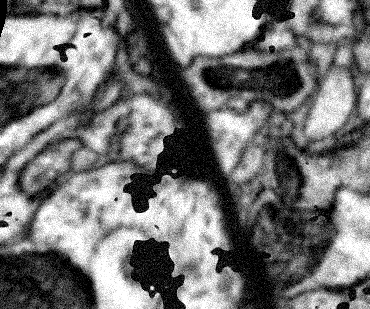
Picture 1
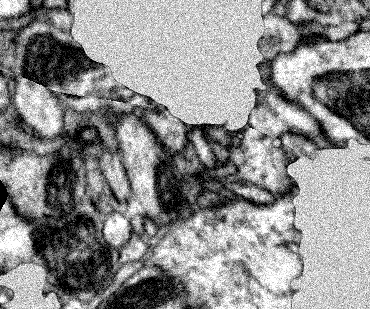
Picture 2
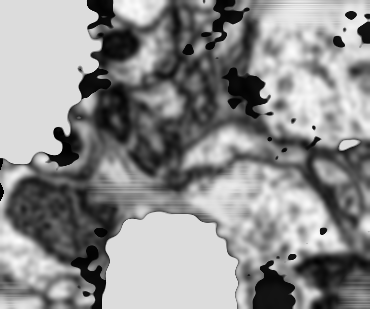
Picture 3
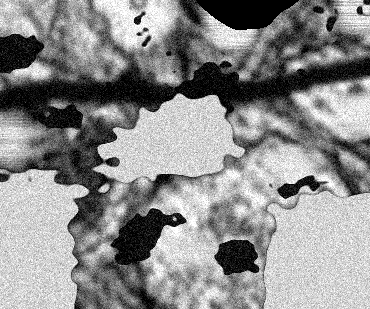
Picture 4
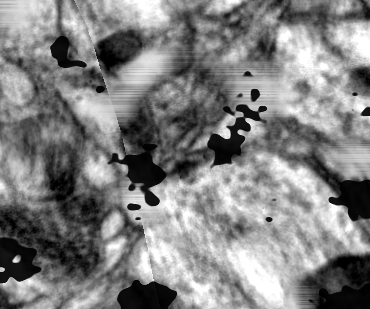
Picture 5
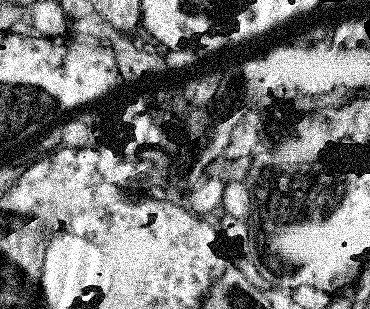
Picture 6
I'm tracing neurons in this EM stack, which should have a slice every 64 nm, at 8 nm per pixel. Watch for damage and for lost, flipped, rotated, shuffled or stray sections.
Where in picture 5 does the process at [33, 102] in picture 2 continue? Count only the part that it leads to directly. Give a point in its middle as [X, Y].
[14, 81]

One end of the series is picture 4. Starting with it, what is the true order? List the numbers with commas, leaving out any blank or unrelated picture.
4, 3, 5, 6, 1, 2

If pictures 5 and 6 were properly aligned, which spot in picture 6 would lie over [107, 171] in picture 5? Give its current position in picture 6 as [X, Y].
[234, 141]

